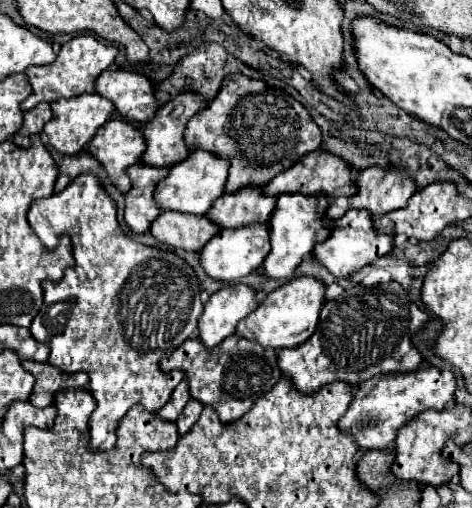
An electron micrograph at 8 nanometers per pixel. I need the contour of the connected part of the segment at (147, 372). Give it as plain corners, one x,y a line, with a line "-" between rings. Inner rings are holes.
91,173
75,177
61,193
33,201
27,217
49,251
67,235
75,257
75,267
65,270
61,281
43,283
43,305
31,323
31,335
51,349
51,365
65,373
85,371
89,375
89,393
97,401
89,419
89,449
113,449
113,431
119,417
135,405
157,413
185,378
183,371
177,369
168,375
161,373
159,361
193,335
193,331
163,329
197,329
197,317
203,311
199,299
201,283
191,267
197,255
187,251
177,255
175,251
145,247
125,237
119,231
113,199
107,197
-
131,289
133,305
137,289
137,317
131,317

